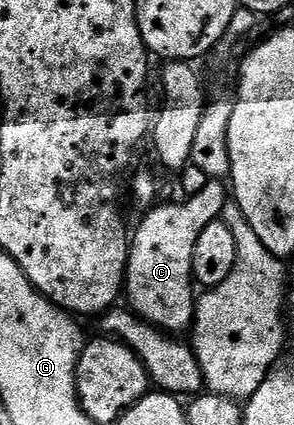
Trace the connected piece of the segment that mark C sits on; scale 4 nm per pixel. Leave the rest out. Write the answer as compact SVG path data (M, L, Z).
M209 180L205 188L201 188L201 192L183 200L187 202L156 205L144 213L148 214L140 220L139 227L133 230L133 237L129 242L125 279L125 298L131 301L130 309L144 322L175 336L182 335L182 330L192 329L197 286L191 269L197 236L201 236L201 232L205 232L209 224L220 221L228 200L228 187L222 181Z

